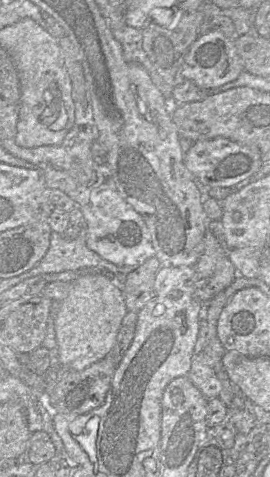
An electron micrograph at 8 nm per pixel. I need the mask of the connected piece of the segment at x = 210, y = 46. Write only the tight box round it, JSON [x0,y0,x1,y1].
[182,29,244,89]

